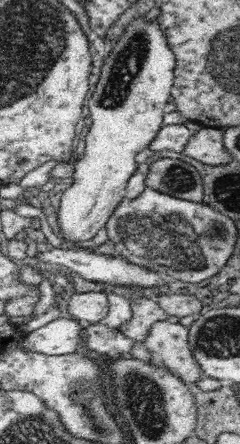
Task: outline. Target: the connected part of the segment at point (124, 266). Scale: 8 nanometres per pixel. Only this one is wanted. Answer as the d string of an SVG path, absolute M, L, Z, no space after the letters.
M74 248L53 249L51 251L36 251L35 259L41 263L53 263L53 265L64 265L71 269L72 273L77 273L85 280L94 283L103 283L112 286L137 286L139 288L153 288L166 285L167 279L163 275L143 269L138 265L131 265L121 257L111 257L111 255L101 255L89 249Z

